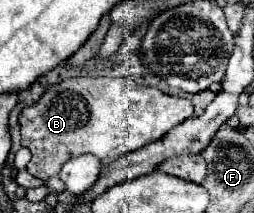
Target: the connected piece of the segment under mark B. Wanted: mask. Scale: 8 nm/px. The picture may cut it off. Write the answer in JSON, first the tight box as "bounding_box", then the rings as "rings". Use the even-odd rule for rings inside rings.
{"bounding_box":[19,78,193,180],"rings":[[[67,78],[61,84],[51,86],[35,104],[23,108],[19,116],[21,126],[21,146],[29,148],[33,158],[27,164],[27,172],[47,180],[61,172],[61,164],[79,154],[91,152],[99,156],[103,168],[107,168],[113,160],[123,156],[127,150],[137,150],[149,142],[163,138],[173,126],[181,124],[193,116],[193,104],[185,98],[167,96],[157,88],[147,88],[135,84],[127,78]]]}

